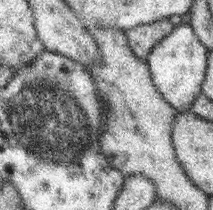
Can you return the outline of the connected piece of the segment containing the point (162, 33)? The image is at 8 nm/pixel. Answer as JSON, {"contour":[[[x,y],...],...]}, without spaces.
{"contour":[[[169,18],[139,25],[126,31],[130,46],[140,59],[149,59],[153,48],[173,32],[176,27],[171,24]]]}

